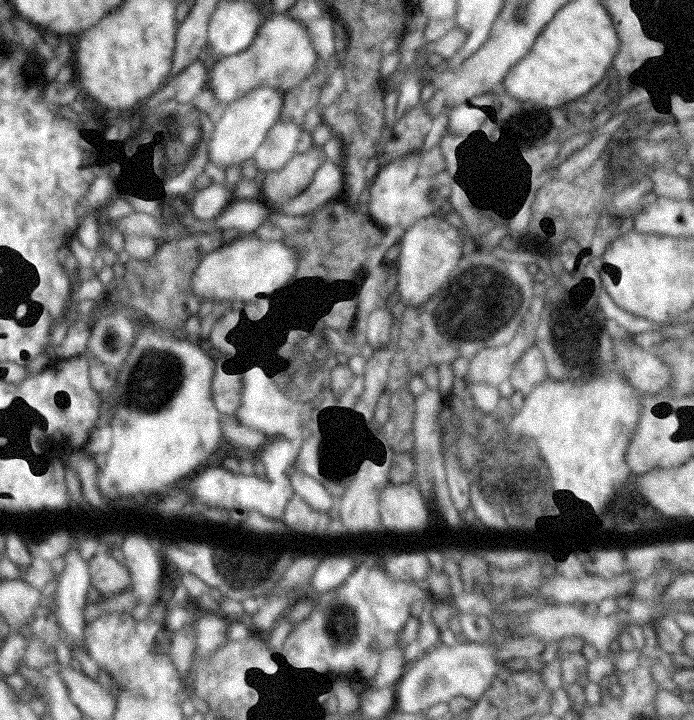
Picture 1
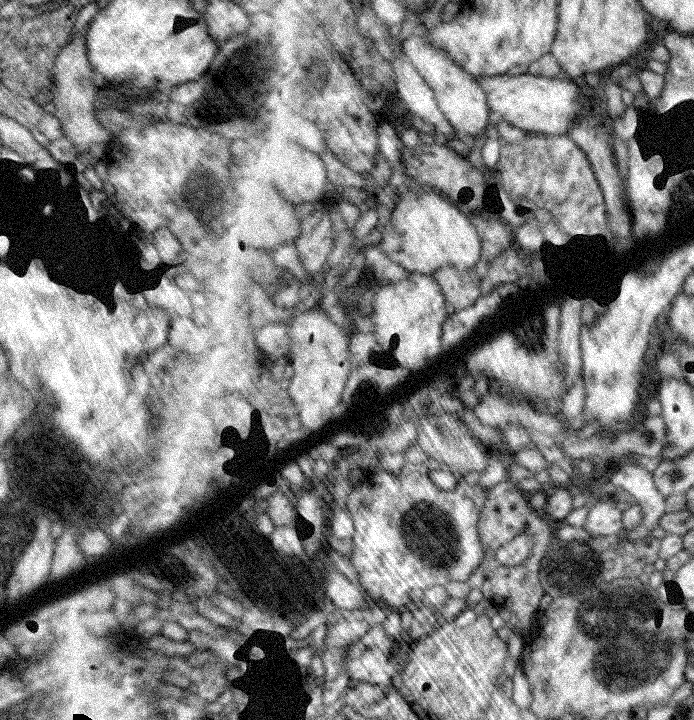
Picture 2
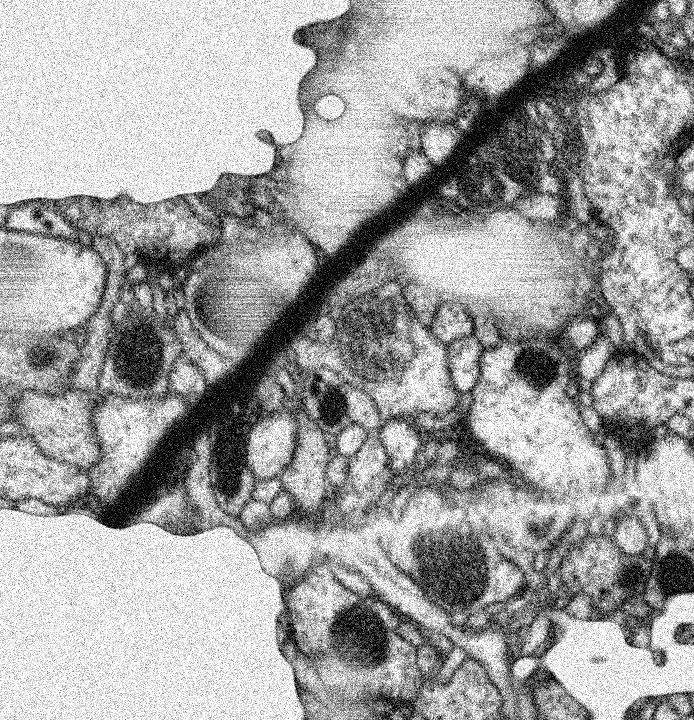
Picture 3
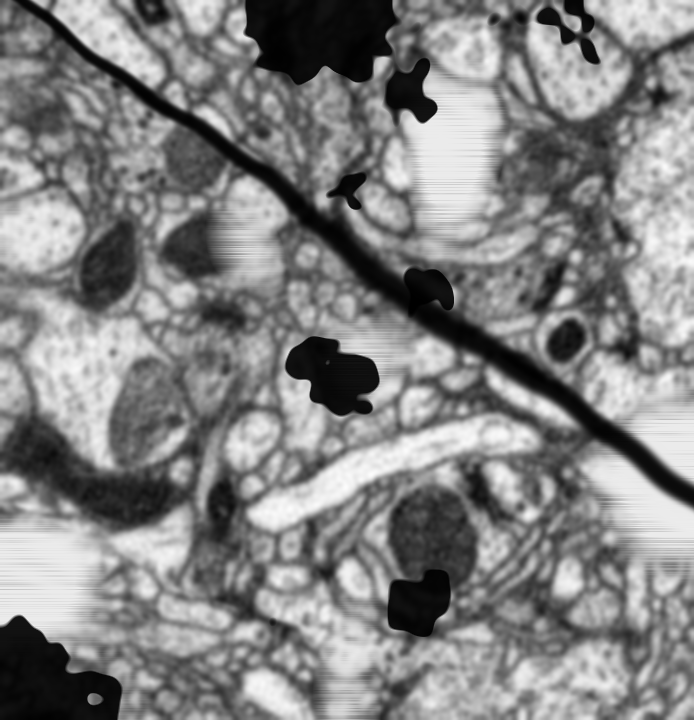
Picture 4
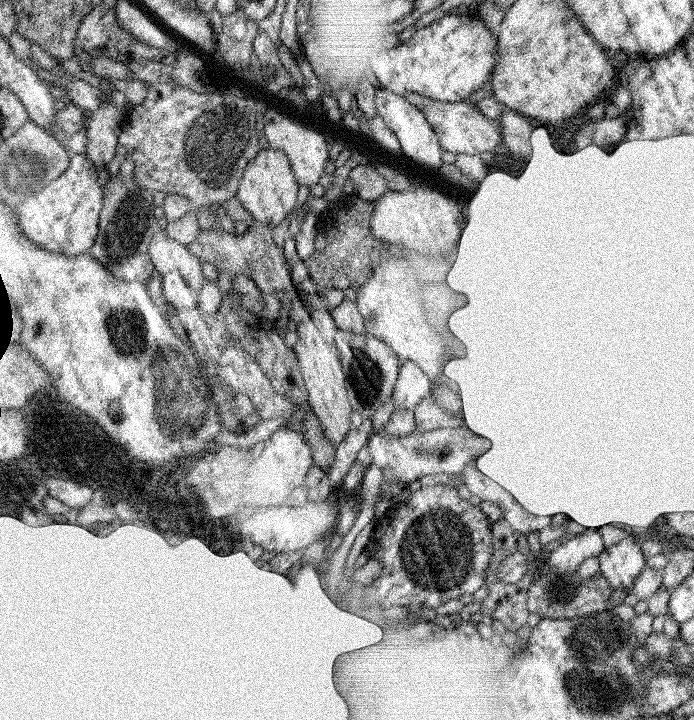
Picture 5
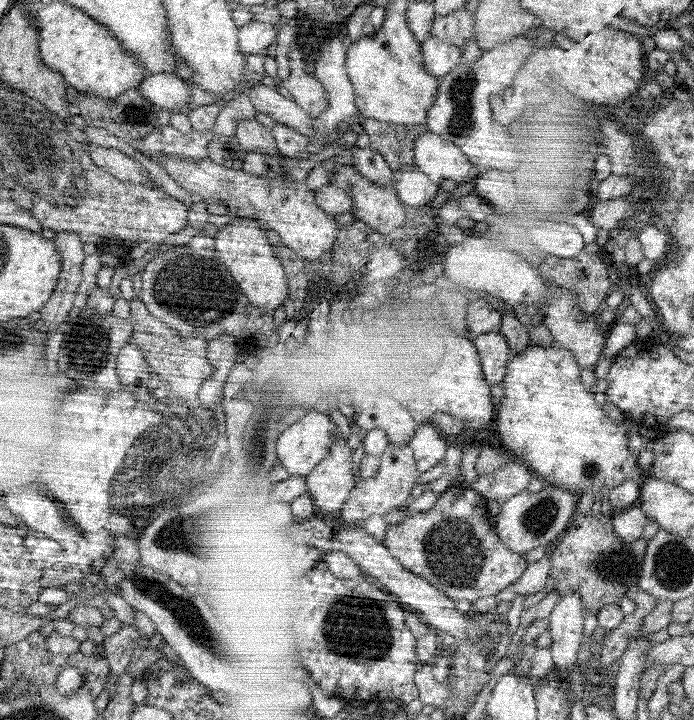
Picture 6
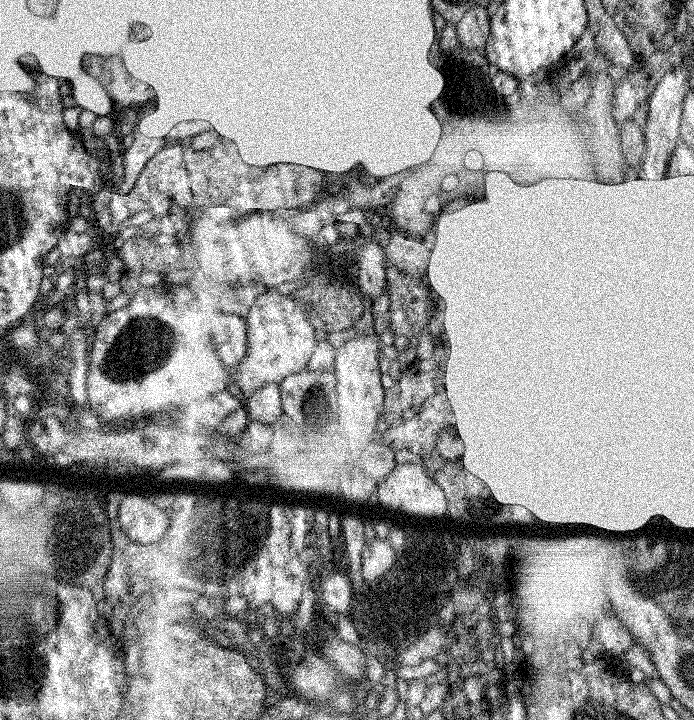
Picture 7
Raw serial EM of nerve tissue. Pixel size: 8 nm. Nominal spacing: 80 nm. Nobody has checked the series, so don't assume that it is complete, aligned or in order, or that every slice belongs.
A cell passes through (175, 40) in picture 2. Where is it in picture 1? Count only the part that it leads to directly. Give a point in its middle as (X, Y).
(568, 58)

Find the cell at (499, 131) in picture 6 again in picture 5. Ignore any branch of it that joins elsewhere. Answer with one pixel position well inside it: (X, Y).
(421, 146)

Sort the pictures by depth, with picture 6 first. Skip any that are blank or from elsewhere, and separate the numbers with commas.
6, 3, 1, 4, 5, 7, 2

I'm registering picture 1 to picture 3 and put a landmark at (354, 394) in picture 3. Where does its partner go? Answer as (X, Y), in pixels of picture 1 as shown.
(314, 451)

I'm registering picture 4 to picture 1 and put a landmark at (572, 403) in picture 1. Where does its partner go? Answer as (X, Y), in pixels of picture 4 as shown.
(100, 351)

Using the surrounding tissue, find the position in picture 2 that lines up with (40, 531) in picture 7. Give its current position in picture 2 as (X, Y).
(602, 562)

